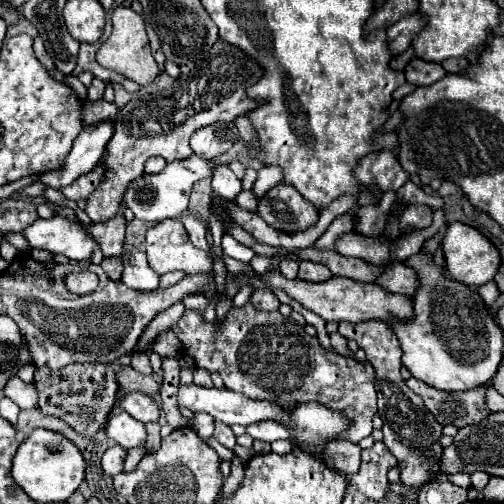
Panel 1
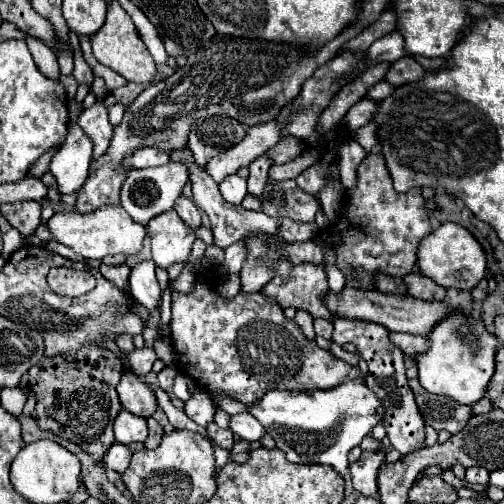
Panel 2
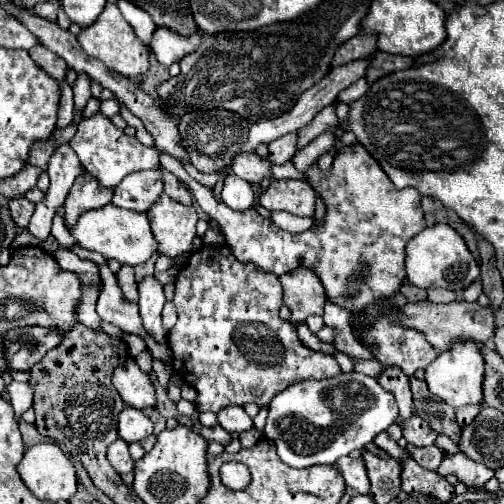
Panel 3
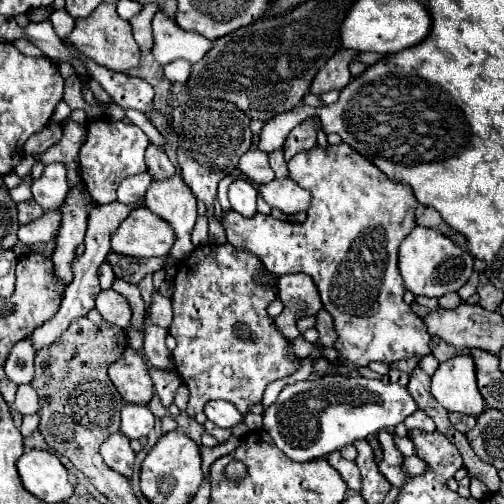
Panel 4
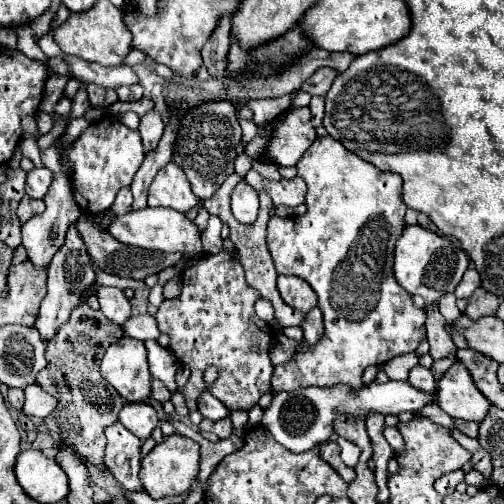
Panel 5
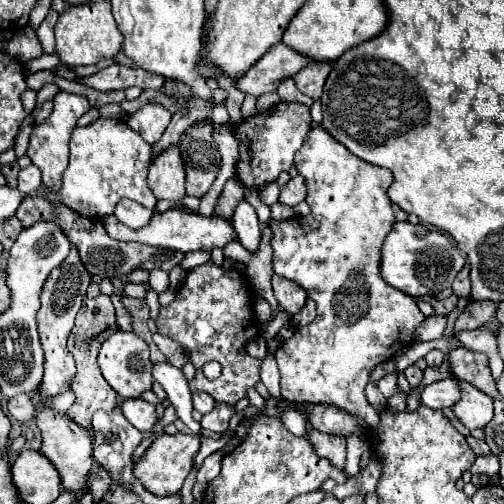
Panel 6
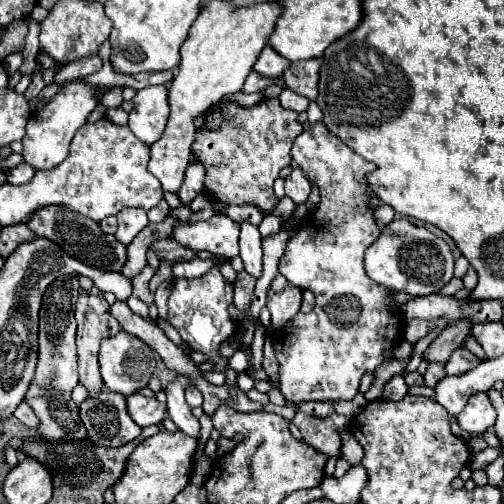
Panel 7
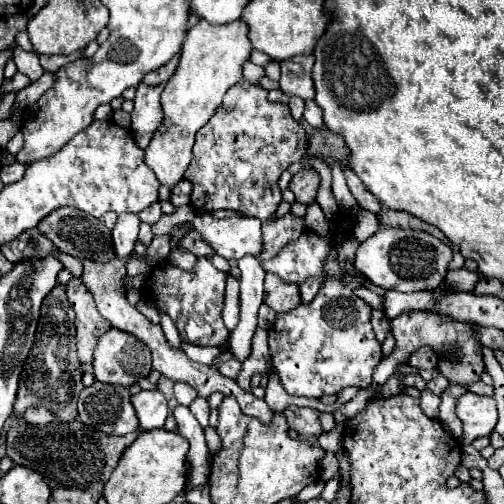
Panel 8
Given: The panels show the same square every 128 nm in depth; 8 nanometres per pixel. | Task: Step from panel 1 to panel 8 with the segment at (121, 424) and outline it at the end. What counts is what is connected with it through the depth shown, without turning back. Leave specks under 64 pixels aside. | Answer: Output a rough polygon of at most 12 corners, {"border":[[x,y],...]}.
{"border":[[158,388],[132,396],[142,430],[164,428],[168,404]]}

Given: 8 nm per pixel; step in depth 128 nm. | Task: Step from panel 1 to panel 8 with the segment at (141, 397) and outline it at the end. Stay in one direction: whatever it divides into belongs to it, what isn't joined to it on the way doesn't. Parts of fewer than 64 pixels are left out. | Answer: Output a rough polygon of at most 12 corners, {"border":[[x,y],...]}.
{"border":[[110,328],[98,340],[96,380],[128,388],[150,374],[150,350]]}

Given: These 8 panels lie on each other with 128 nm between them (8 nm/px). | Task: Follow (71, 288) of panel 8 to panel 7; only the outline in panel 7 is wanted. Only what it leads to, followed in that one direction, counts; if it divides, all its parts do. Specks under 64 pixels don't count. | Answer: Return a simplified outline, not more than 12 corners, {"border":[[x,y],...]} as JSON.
{"border":[[80,294],[78,370],[90,396],[104,388],[98,346],[120,330],[102,296]]}

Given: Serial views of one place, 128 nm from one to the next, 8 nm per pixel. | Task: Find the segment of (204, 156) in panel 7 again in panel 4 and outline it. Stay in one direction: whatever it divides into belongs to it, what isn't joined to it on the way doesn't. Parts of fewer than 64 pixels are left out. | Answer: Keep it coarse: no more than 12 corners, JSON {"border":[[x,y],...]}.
{"border":[[320,118],[298,124],[284,142],[284,158],[316,146]]}

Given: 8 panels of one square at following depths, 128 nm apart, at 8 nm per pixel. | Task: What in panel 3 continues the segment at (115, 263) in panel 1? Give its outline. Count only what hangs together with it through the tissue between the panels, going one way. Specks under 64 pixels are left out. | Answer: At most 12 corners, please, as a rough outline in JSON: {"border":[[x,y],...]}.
{"border":[[122,266],[116,280],[128,300],[138,300],[134,268]]}

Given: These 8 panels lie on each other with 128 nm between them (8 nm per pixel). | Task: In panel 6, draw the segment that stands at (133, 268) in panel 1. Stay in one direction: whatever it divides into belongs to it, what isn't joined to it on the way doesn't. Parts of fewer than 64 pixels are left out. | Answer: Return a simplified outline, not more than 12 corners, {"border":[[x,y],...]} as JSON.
{"border":[[154,364],[154,380],[162,384],[178,420],[200,432],[192,418],[190,386],[180,368]]}

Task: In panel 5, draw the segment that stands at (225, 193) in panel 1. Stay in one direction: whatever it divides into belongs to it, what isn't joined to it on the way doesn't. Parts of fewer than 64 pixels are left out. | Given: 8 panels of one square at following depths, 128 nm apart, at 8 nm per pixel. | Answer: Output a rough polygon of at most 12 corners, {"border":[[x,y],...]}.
{"border":[[240,182],[232,192],[232,214],[240,224],[254,224],[258,194]]}

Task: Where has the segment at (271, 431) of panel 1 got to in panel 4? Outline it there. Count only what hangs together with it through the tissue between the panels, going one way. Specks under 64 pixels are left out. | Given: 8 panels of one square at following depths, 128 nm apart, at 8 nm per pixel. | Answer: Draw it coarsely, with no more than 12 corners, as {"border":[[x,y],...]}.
{"border":[[224,400],[206,404],[204,414],[220,428],[242,422],[240,412]]}

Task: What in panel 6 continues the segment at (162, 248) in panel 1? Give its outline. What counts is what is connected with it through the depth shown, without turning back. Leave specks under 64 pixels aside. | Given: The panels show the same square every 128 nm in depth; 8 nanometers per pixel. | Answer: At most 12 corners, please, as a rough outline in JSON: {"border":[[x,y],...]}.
{"border":[[180,144],[150,164],[148,186],[158,200],[180,202],[184,162]]}

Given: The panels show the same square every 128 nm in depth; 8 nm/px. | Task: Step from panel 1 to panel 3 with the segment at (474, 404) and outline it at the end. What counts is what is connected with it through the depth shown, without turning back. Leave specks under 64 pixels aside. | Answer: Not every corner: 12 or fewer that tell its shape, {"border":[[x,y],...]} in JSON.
{"border":[[410,378],[414,410],[438,434],[460,442],[454,408]]}

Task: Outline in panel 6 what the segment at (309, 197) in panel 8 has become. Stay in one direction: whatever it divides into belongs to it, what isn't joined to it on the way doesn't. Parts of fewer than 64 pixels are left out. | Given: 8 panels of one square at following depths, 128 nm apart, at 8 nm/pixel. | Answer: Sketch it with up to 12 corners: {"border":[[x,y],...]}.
{"border":[[302,176],[290,178],[280,190],[280,202],[296,206],[306,200]]}

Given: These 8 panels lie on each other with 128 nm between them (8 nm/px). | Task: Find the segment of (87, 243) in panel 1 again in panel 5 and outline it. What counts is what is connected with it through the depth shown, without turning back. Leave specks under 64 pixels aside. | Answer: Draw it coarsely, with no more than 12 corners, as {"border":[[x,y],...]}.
{"border":[[172,208],[112,219],[128,246],[200,256],[194,220]]}

